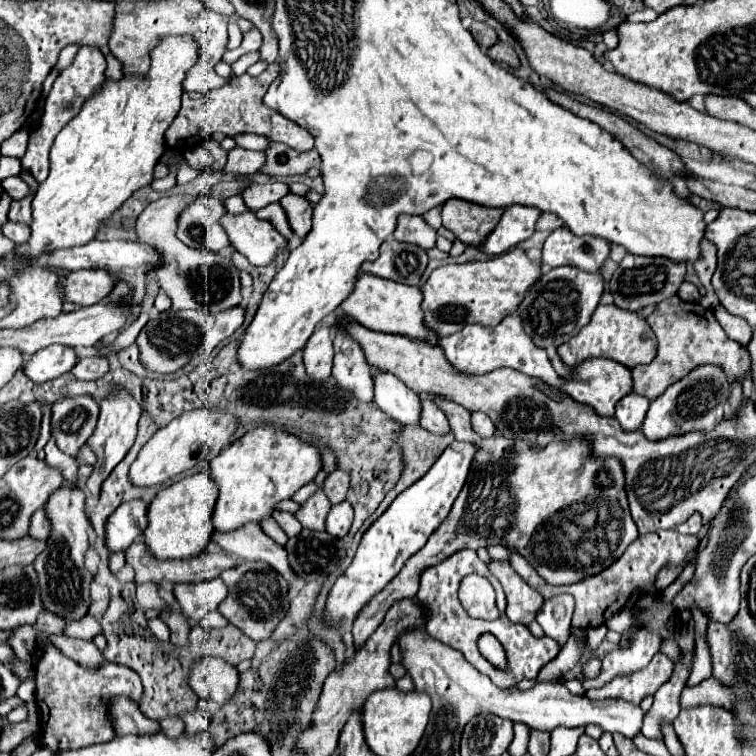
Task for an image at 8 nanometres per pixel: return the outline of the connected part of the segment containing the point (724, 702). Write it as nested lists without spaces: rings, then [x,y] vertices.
[[[709,677],[697,687],[683,689],[681,707],[695,707],[695,705],[717,705],[733,711],[735,695],[733,695],[733,689],[727,689],[721,681],[715,681],[715,677]]]

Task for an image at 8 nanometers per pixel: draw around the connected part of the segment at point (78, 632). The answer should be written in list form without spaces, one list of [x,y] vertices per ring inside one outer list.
[[[83,617],[81,621],[71,621],[63,629],[63,635],[69,635],[73,639],[85,639],[85,641],[91,641],[97,633],[101,633],[101,623],[95,617]]]

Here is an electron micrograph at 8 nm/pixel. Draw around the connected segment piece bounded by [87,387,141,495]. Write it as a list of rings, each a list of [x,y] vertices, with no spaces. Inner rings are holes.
[[[117,387],[113,389],[113,393],[109,393],[109,397],[105,397],[101,403],[101,413],[97,419],[97,427],[93,431],[93,435],[89,437],[89,447],[93,447],[93,451],[97,453],[97,465],[93,467],[91,477],[87,479],[87,489],[93,495],[99,495],[101,483],[107,479],[107,475],[115,469],[115,465],[127,455],[127,451],[131,449],[131,445],[135,443],[135,435],[137,435],[137,421],[141,417],[141,405],[133,399],[133,395],[123,389]]]

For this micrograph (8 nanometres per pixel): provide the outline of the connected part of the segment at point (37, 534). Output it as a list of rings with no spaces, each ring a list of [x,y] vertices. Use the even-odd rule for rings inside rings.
[[[39,509],[33,514],[28,534],[35,539],[47,539],[49,537],[49,517],[45,517],[45,509]]]

